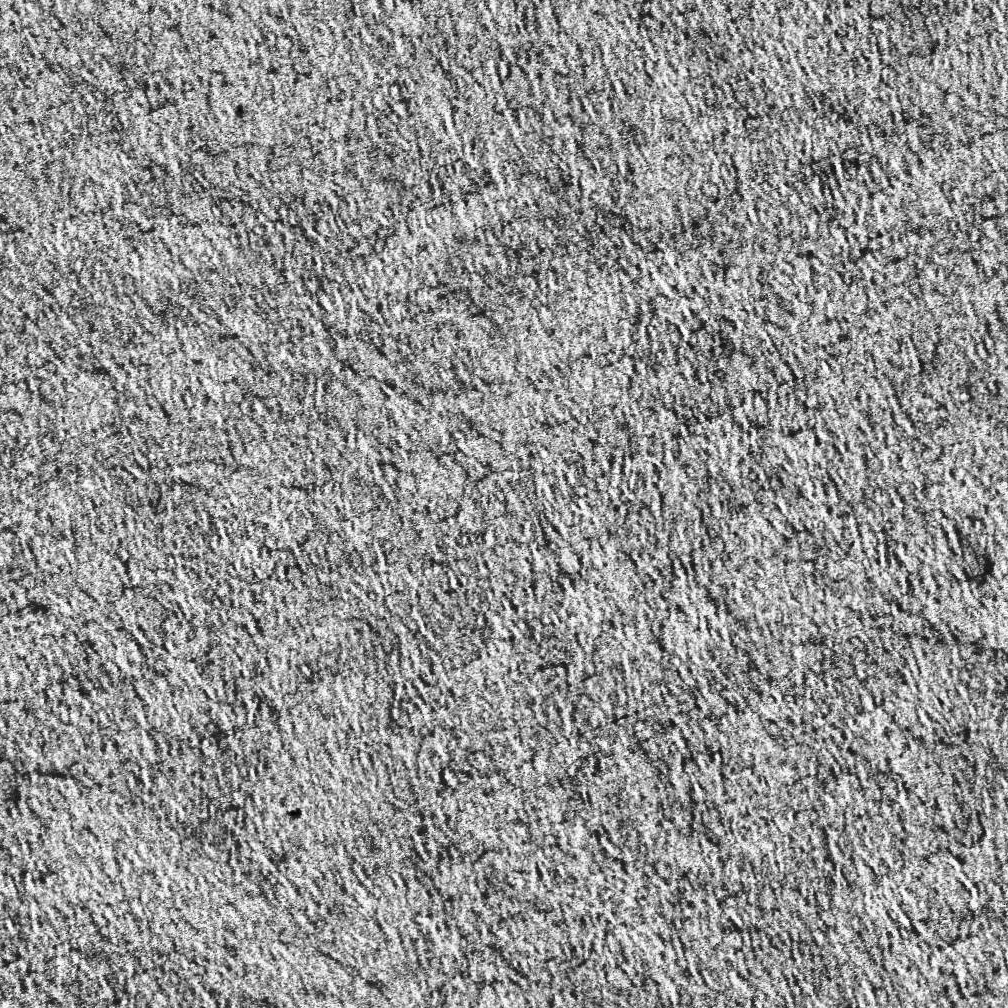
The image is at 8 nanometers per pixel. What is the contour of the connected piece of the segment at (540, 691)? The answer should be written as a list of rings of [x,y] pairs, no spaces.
[[[551,664],[543,670],[535,670],[527,682],[527,700],[539,704],[547,700],[565,680],[567,680],[567,666],[565,664]]]

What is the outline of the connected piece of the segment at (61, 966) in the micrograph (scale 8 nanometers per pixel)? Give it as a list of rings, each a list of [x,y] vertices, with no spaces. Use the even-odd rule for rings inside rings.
[[[53,956],[47,966],[45,966],[47,976],[55,982],[55,984],[73,984],[75,974],[77,974],[77,966],[71,958],[67,956]]]

